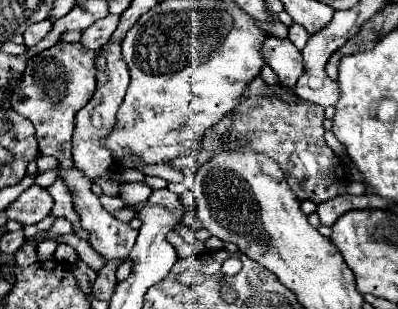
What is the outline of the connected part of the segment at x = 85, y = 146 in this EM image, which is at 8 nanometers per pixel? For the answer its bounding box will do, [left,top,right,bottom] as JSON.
[72,43,130,183]

